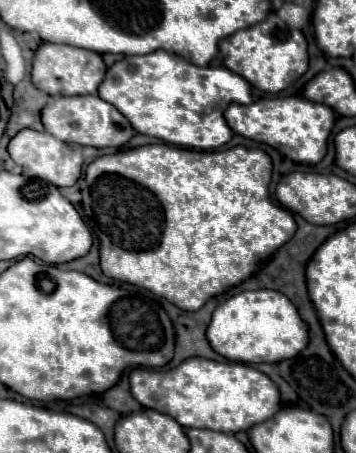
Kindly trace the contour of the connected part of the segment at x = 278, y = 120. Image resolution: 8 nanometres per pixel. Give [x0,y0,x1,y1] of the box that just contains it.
[224,96,334,163]

